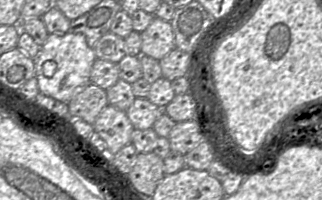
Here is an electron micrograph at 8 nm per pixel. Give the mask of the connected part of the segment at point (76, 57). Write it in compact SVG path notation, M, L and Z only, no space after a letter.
M66 32L49 34L34 59L35 77L39 93L55 100L68 103L81 89L90 83L91 69L97 56L89 47L82 33Z

